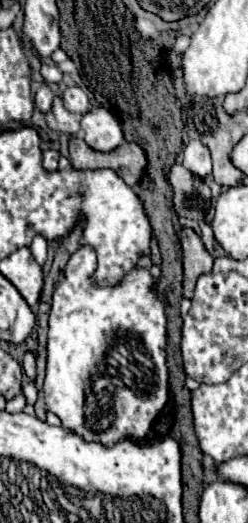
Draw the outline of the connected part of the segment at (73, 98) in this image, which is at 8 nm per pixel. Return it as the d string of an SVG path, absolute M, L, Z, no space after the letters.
M69 87L63 95L63 103L67 107L67 111L71 113L79 113L79 115L85 115L89 109L91 109L91 103L89 103L89 97L79 89L79 87Z

